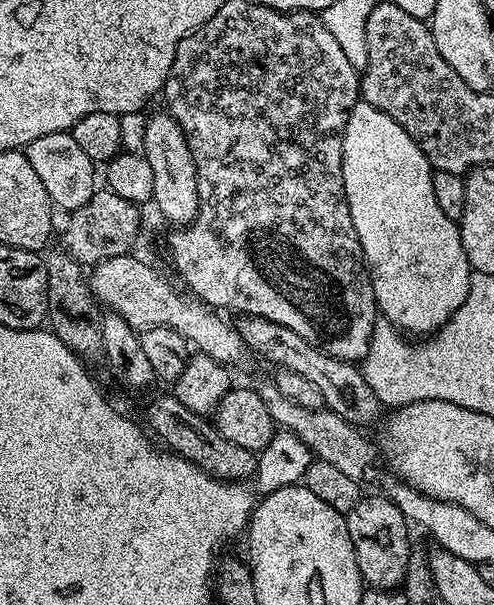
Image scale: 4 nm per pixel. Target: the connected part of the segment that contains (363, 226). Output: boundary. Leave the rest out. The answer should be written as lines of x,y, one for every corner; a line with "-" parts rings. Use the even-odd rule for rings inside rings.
360,99
352,107
344,127
342,170
348,211
352,211
352,223
370,271
379,314
406,335
437,333
464,299
468,299
472,270
468,255
464,255
458,222
448,219
440,203
436,203
436,191
432,189
435,170
430,168
430,160
424,151
420,151
416,139
412,139
412,135
408,135
392,115
384,115
384,111

